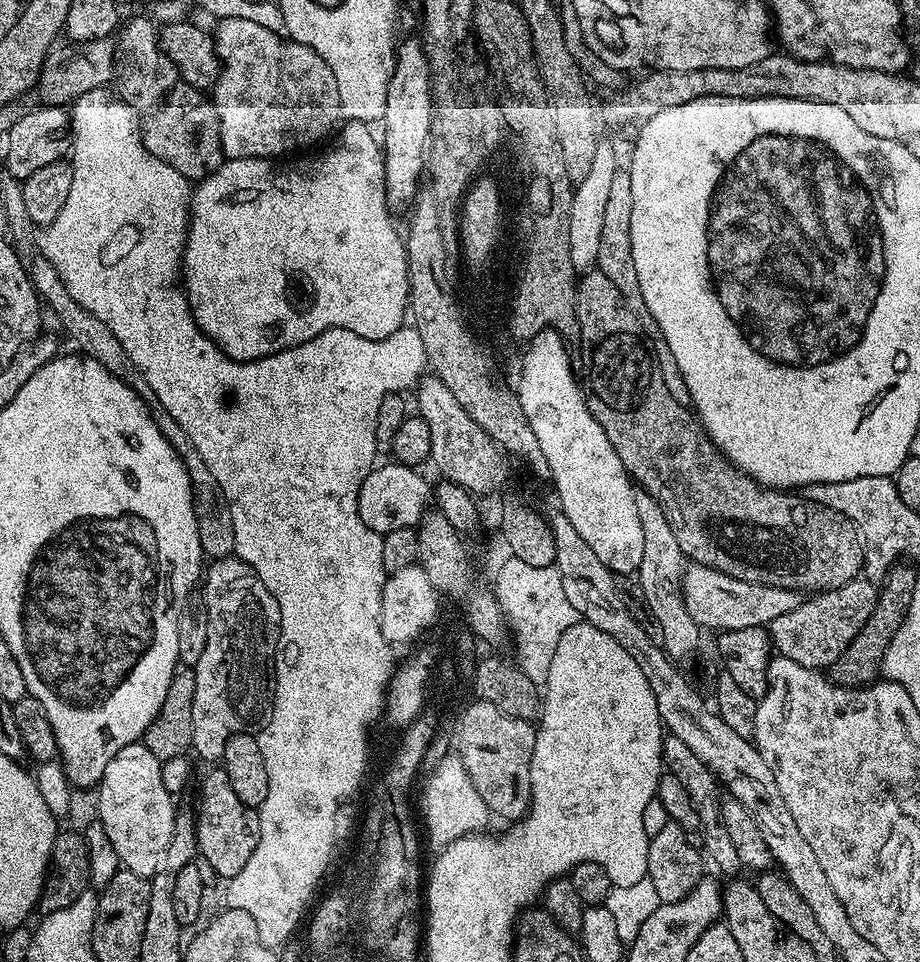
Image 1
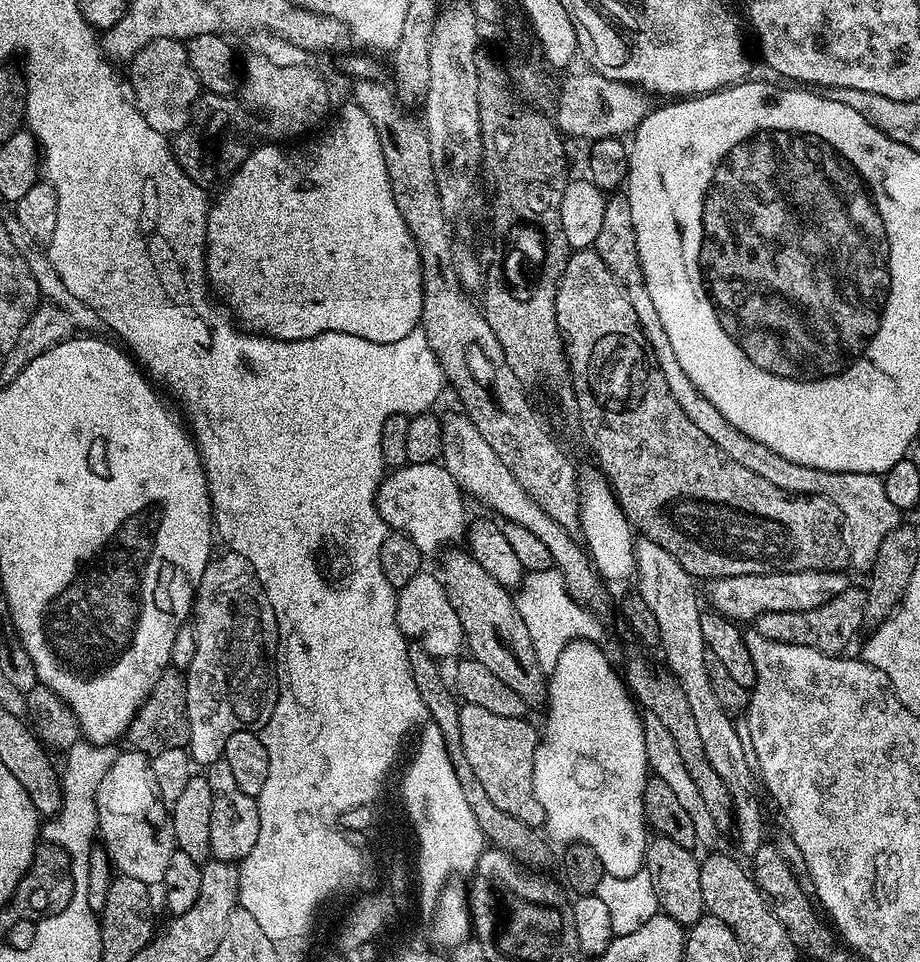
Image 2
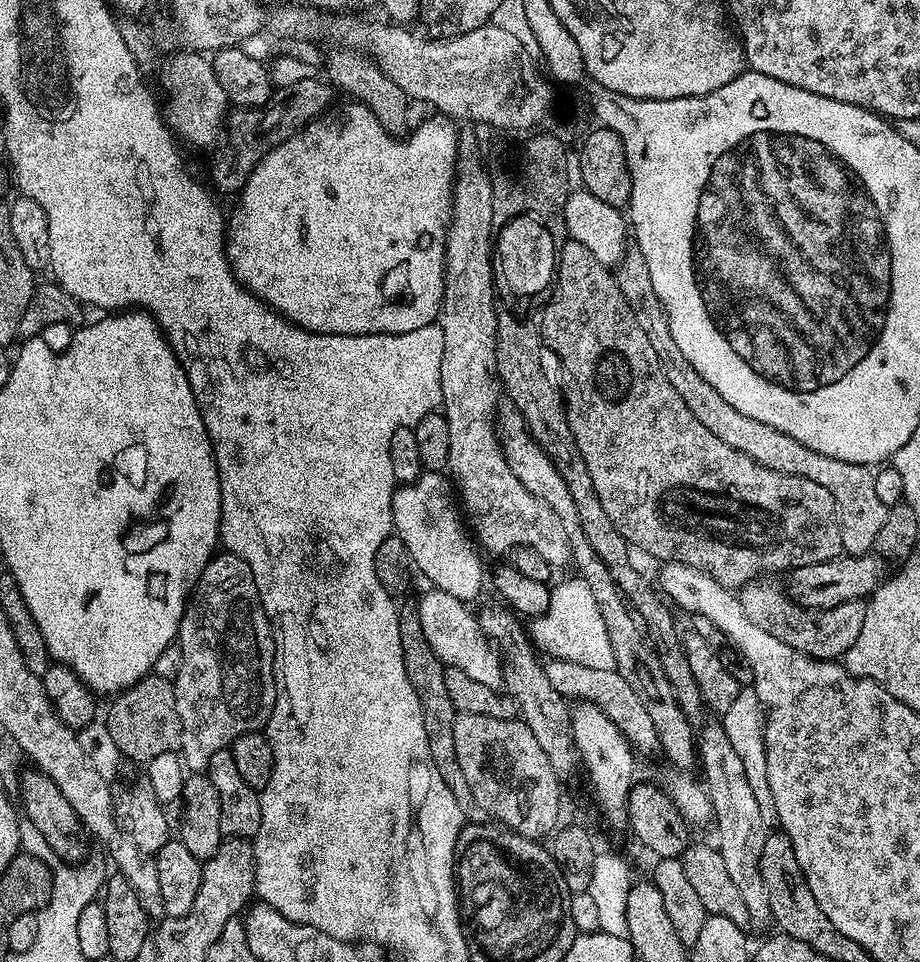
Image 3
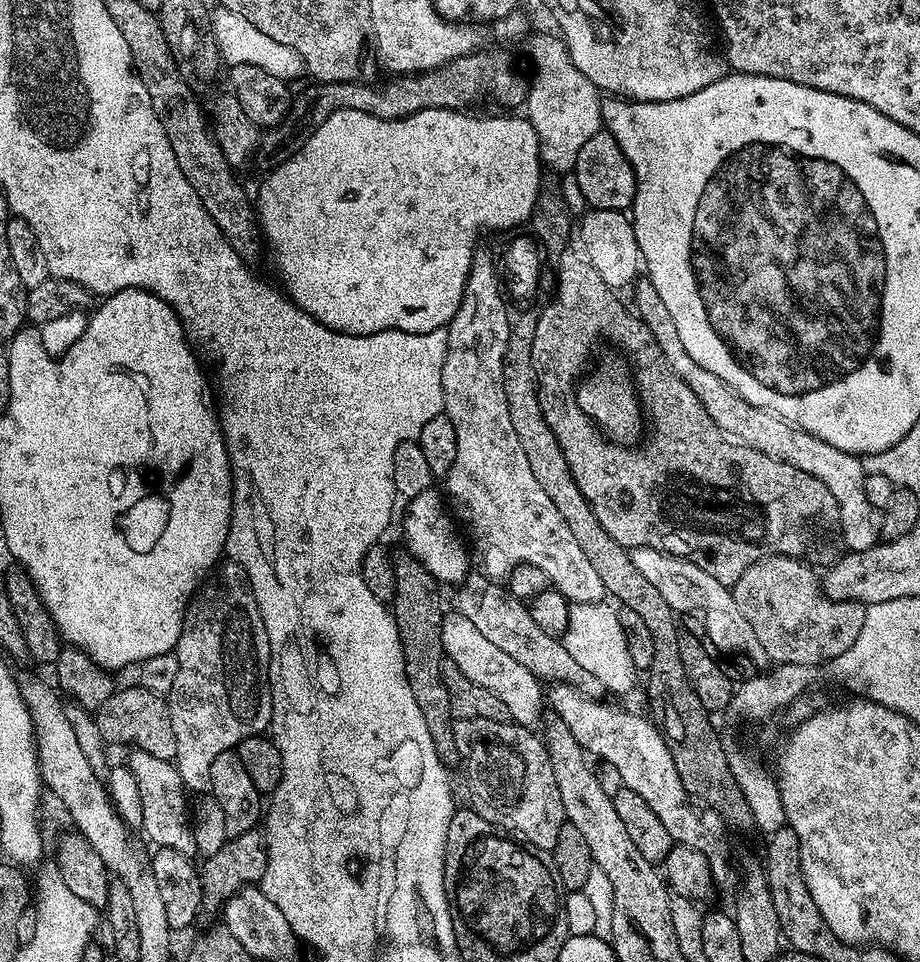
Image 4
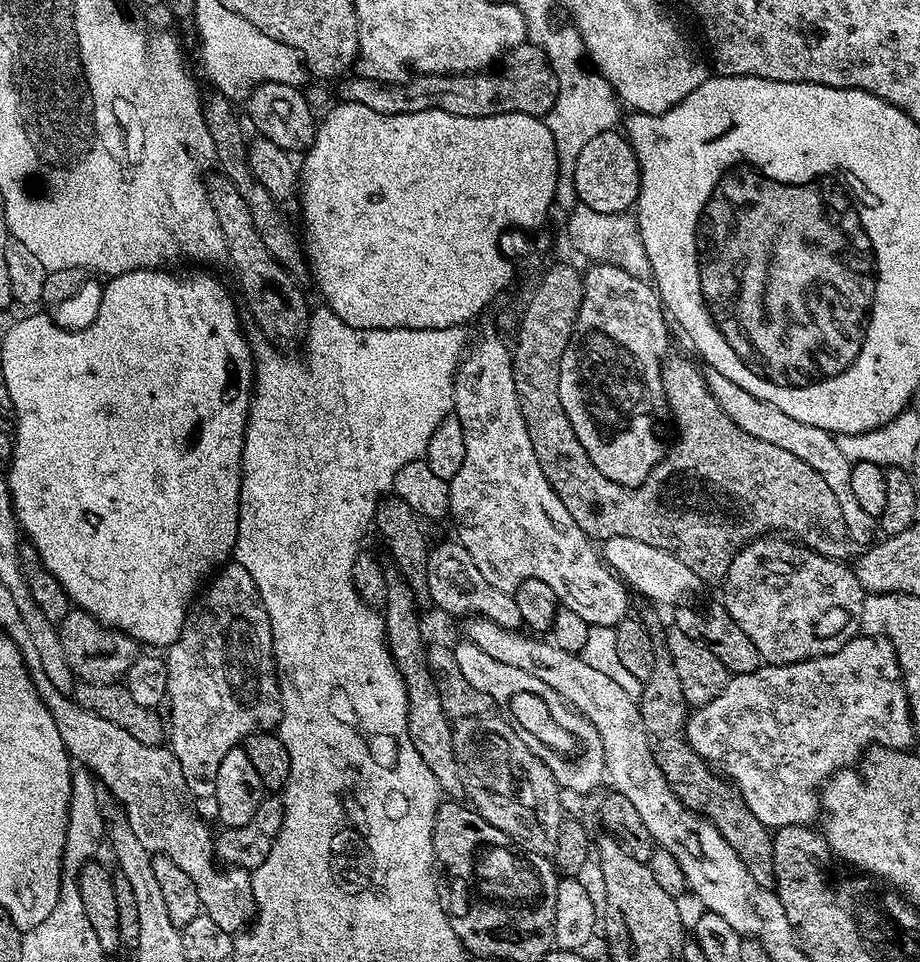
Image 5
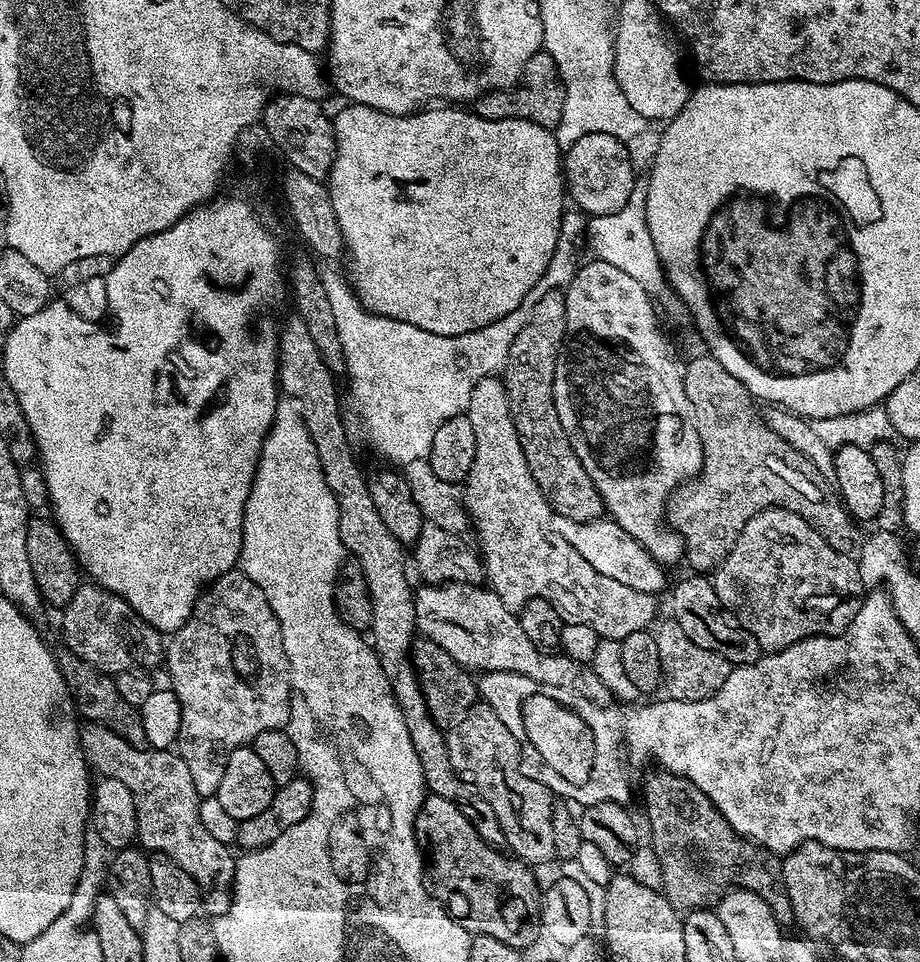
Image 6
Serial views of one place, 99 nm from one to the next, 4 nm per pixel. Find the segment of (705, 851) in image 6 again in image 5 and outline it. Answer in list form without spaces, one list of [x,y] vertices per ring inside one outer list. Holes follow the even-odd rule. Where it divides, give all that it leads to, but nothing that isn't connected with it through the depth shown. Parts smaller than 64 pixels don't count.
[[[656,612],[646,613],[642,616],[642,621],[654,646],[654,670],[650,673],[650,678],[644,681],[644,689],[638,701],[650,750],[676,797],[692,812],[705,816],[719,830],[722,838],[726,838],[726,842],[734,846],[734,852],[738,854],[738,858],[742,858],[742,862],[746,862],[746,870],[754,874],[754,882],[758,882],[758,886],[775,889],[773,833],[766,826],[762,826],[758,818],[754,818],[735,784],[717,775],[689,746],[686,729],[690,705],[682,694],[682,682],[678,679],[678,670],[674,670],[674,662],[670,658],[666,624],[660,621]]]

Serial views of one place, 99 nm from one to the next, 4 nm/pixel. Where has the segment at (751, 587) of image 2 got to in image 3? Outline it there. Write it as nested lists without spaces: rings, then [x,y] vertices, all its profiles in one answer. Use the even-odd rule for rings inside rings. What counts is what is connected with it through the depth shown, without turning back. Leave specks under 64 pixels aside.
[[[841,554],[826,562],[810,566],[798,566],[787,573],[786,591],[796,604],[804,608],[833,608],[842,606],[842,602],[864,600],[880,587],[885,579],[885,561],[875,554],[849,556]]]

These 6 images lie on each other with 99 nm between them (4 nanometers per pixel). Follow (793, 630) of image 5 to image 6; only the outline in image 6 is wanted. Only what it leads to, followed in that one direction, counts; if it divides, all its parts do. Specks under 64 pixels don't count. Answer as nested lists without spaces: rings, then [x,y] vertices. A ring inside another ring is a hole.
[[[767,508],[754,514],[754,518],[750,518],[750,522],[746,522],[746,526],[742,526],[742,534],[738,534],[738,542],[734,542],[730,554],[726,554],[723,562],[711,573],[710,579],[722,602],[724,611],[734,617],[737,625],[743,631],[745,628],[756,639],[757,646],[761,648],[759,651],[764,654],[777,652],[786,646],[794,646],[794,642],[802,642],[811,636],[837,636],[839,632],[845,632],[852,625],[852,619],[858,614],[866,595],[866,585],[860,573],[859,563],[849,553],[834,550],[834,546],[830,546],[830,542],[826,542],[826,538],[822,538],[820,531],[814,526],[810,526],[810,522],[806,522],[806,518],[785,508]]]

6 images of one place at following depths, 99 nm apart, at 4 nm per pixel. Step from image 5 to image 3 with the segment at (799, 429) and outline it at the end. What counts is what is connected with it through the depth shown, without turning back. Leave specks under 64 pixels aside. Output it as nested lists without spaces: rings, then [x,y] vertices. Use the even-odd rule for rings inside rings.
[[[632,246],[625,252],[619,264],[615,265],[614,275],[618,282],[618,290],[622,290],[622,298],[626,298],[626,306],[634,310],[634,318],[638,318],[638,326],[642,326],[646,338],[650,338],[650,346],[658,354],[660,363],[664,365],[666,378],[674,390],[678,390],[678,398],[690,406],[690,414],[714,434],[714,438],[722,438],[726,446],[734,446],[742,454],[754,458],[762,466],[774,470],[778,474],[790,474],[810,478],[810,482],[818,482],[818,486],[826,486],[830,494],[834,494],[836,506],[840,513],[840,529],[842,530],[842,542],[844,552],[849,556],[863,556],[871,553],[876,547],[878,530],[882,530],[882,522],[886,522],[886,514],[889,508],[878,499],[878,493],[874,490],[874,472],[867,464],[855,464],[854,462],[842,462],[838,458],[830,458],[826,454],[818,454],[818,450],[810,450],[802,446],[790,434],[782,434],[782,430],[774,430],[774,426],[766,426],[754,418],[746,418],[678,350],[678,342],[670,334],[670,322],[664,309],[664,303],[658,298],[654,290],[654,281],[650,279],[650,266],[646,266],[646,258],[642,258],[640,249]]]

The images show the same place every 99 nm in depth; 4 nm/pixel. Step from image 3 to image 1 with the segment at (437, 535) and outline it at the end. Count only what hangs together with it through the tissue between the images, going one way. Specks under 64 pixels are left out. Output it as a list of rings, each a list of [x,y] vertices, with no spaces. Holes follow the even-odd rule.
[[[389,462],[373,467],[358,490],[358,514],[370,530],[378,533],[400,533],[404,528],[416,528],[430,508],[430,484],[416,468]]]

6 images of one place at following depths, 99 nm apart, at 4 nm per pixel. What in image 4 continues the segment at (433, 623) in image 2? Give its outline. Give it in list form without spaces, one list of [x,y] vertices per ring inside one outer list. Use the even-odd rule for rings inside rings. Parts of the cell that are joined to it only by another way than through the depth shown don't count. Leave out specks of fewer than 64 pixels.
[[[458,611],[445,615],[440,624],[440,637],[444,647],[443,655],[452,660],[454,666],[458,666],[458,670],[470,678],[470,682],[478,682],[478,686],[486,686],[486,690],[498,694],[498,698],[506,702],[508,715],[515,723],[527,725],[531,716],[545,715],[546,692],[541,681],[530,670],[526,670],[522,662],[514,662],[510,654],[505,654],[498,650],[498,646],[492,645],[470,622],[470,618],[464,618]]]

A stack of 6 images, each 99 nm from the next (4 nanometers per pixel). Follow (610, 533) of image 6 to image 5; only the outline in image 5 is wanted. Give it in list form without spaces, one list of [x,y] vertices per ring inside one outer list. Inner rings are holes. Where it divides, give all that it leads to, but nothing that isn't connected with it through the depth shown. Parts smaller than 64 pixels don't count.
[[[610,538],[603,541],[602,559],[615,575],[624,581],[633,593],[641,592],[648,600],[656,604],[679,605],[691,592],[702,588],[702,581],[690,566],[678,562],[674,554],[662,550],[658,546],[646,546],[646,542],[638,542],[638,538]]]

